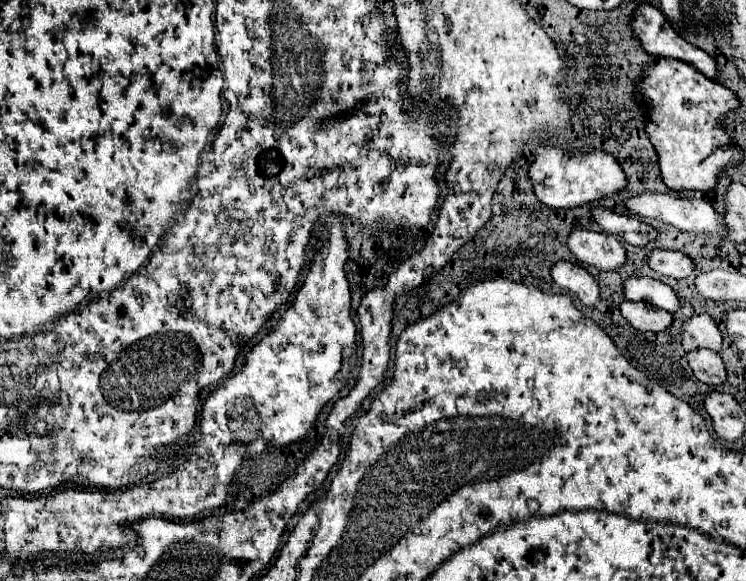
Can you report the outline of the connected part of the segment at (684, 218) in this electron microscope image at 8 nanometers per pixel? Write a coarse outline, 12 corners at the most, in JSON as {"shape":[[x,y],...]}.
{"shape":[[644,192],[624,200],[640,218],[726,238],[708,200]]}

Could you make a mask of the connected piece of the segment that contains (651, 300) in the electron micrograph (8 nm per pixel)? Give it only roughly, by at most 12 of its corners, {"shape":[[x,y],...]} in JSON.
{"shape":[[628,278],[622,294],[668,312],[680,308],[674,290],[652,278]]}

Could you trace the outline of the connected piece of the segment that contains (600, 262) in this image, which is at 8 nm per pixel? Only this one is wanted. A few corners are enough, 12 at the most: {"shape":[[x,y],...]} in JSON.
{"shape":[[574,230],[568,248],[578,262],[614,270],[626,252],[614,234]]}

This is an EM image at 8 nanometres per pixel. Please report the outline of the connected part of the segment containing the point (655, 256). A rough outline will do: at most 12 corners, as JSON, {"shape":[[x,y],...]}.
{"shape":[[676,250],[648,254],[648,266],[662,276],[694,276],[694,262]]}

